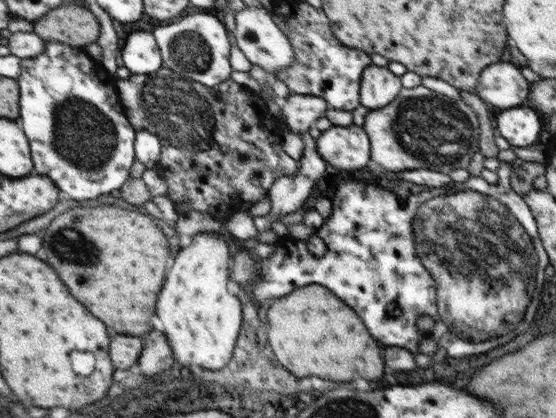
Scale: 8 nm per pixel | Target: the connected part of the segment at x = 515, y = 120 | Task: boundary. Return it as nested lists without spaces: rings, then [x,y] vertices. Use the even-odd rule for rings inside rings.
[[[527,105],[496,112],[495,131],[512,147],[528,147],[539,141],[540,114]]]

